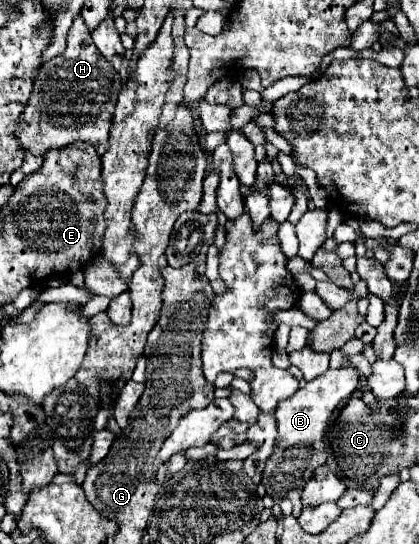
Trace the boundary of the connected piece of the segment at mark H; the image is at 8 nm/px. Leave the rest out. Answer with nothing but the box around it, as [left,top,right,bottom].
[19,16,119,156]

